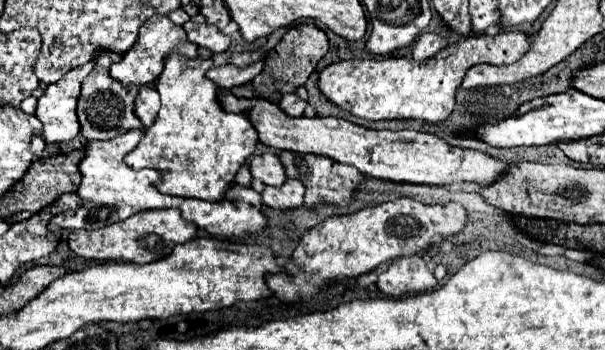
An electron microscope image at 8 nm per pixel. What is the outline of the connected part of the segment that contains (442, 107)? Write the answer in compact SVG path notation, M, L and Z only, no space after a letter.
M501 32L497 36L473 34L465 40L451 42L437 56L423 62L409 58L371 58L331 64L319 74L319 90L335 106L363 120L425 120L435 124L453 112L455 90L471 66L483 62L507 66L517 62L527 50L529 42L523 32Z

